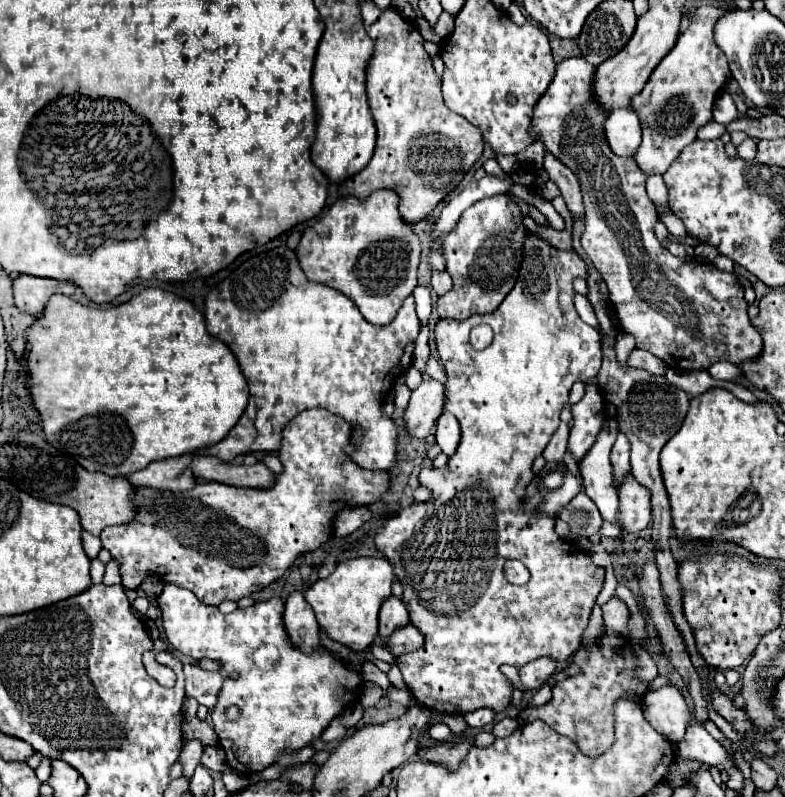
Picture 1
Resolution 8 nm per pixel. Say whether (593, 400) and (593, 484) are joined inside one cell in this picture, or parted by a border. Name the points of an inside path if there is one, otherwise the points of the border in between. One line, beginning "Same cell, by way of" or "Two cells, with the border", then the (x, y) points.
Two cells, with the border (578, 461), (582, 460), (586, 452), (590, 450), (598, 437), (599, 431), (602, 429), (603, 423), (608, 417)

